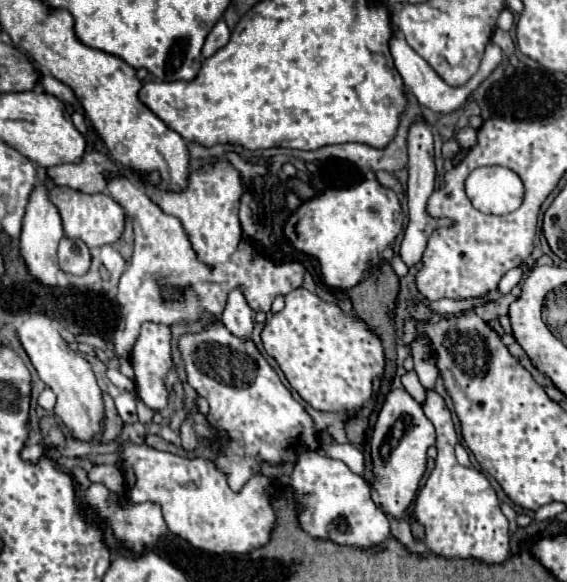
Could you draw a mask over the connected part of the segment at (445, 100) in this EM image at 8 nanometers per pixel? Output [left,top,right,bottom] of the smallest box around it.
[389,29,503,113]

